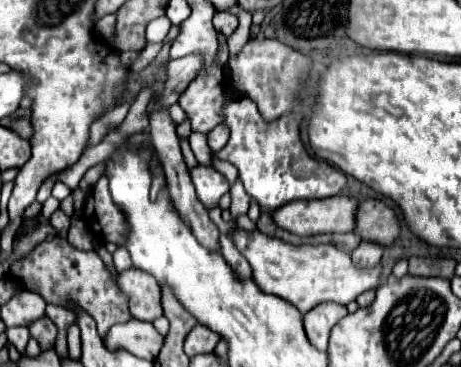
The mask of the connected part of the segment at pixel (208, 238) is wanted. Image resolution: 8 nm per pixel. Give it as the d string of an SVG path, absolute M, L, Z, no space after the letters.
M163 107L163 109L155 109L149 113L149 133L151 133L151 143L153 143L153 149L157 153L157 159L163 167L163 173L165 173L165 179L167 179L167 187L171 191L171 199L173 199L173 205L175 209L179 211L181 219L191 227L193 235L209 249L217 249L219 251L219 229L215 227L215 223L209 219L209 213L207 209L201 205L201 201L197 199L195 195L195 187L193 187L193 181L191 181L191 175L189 175L189 169L183 161L183 155L181 155L181 147L179 147L179 137L175 133L175 123L169 115L169 109Z

